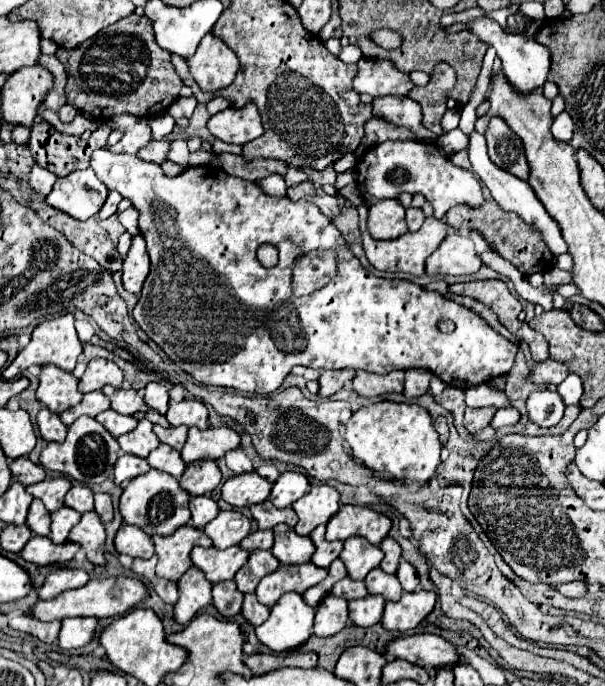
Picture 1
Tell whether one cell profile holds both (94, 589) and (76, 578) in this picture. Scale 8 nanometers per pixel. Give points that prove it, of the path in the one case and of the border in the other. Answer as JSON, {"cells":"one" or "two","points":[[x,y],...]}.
{"cells":"two","points":[[40,599],[52,600],[60,596],[61,592],[81,588],[91,578]]}

